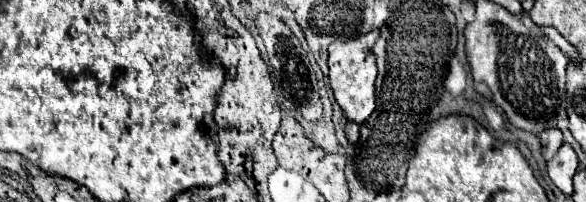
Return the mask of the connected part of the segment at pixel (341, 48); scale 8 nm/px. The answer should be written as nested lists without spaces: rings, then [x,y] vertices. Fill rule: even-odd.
[[[378,30],[368,32],[356,40],[348,42],[332,42],[328,48],[328,66],[330,66],[330,88],[344,116],[356,124],[362,124],[376,106],[374,98],[374,80],[376,80],[376,58],[372,54],[372,46],[378,38]]]

